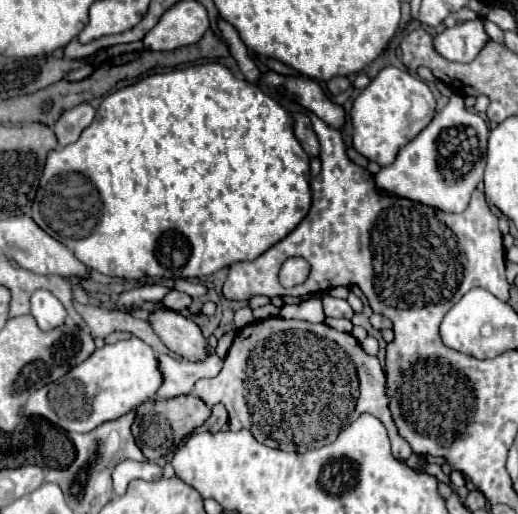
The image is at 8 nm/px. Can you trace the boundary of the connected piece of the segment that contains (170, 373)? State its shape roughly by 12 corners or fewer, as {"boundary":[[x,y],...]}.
{"boundary":[[158,355],[158,399],[188,395],[202,377],[216,377],[222,359],[184,361]]}

